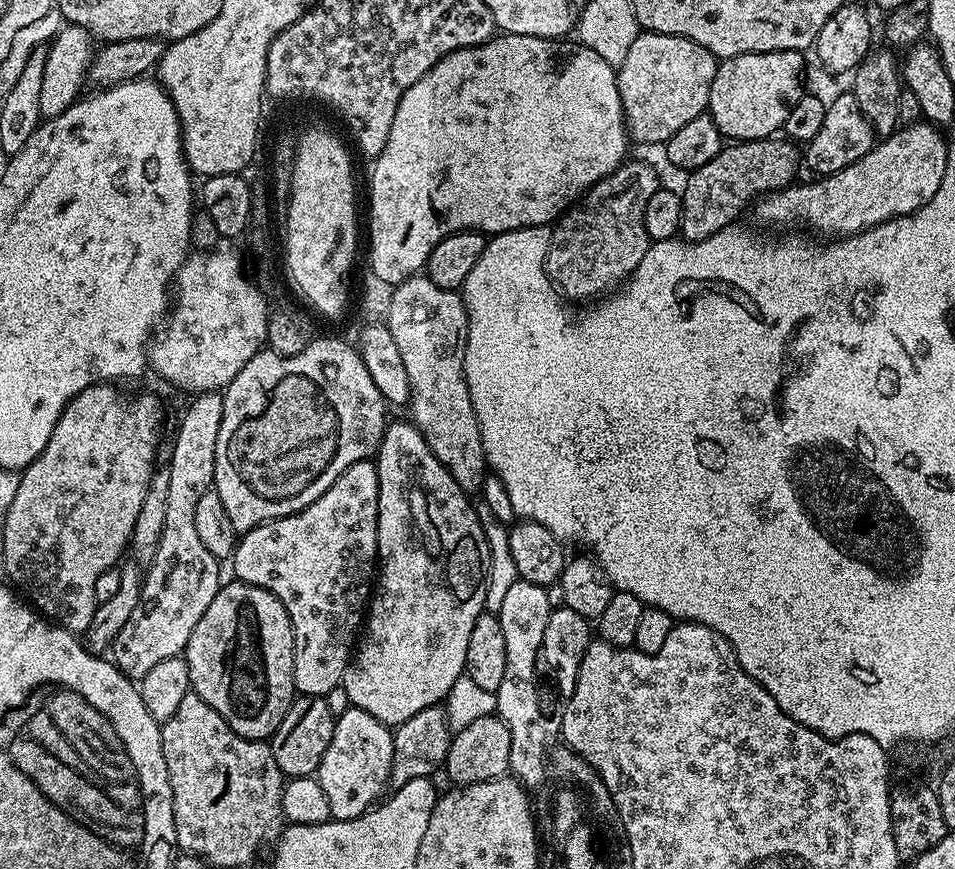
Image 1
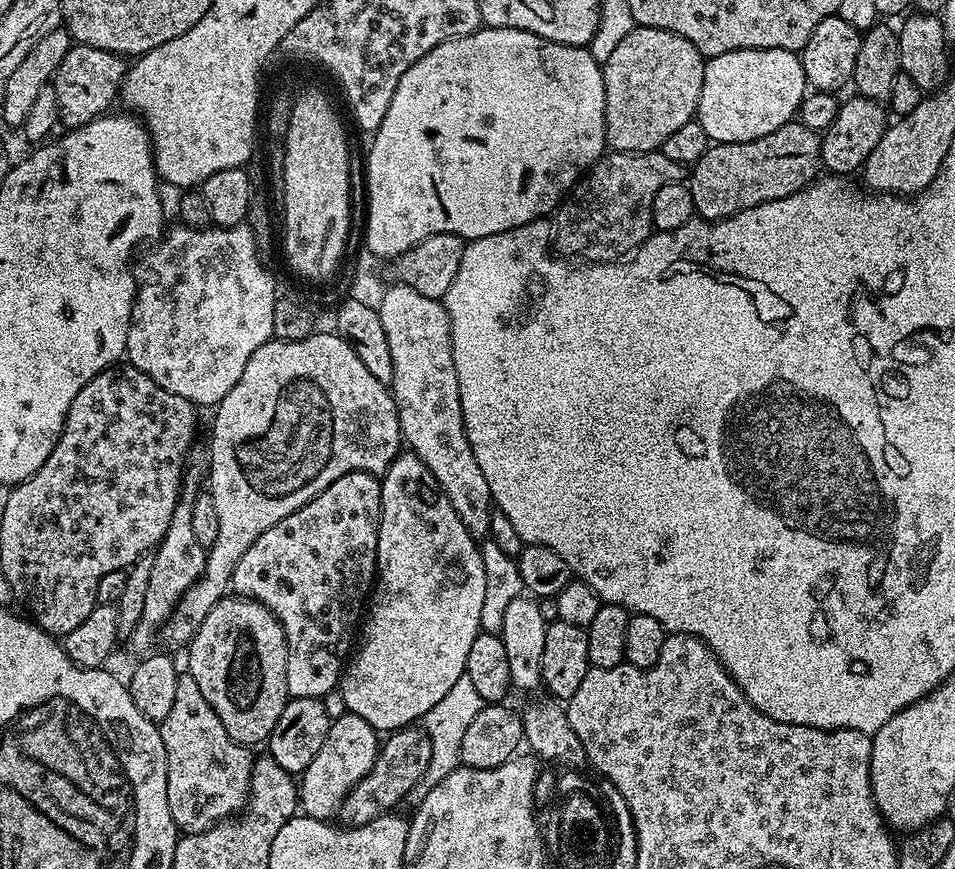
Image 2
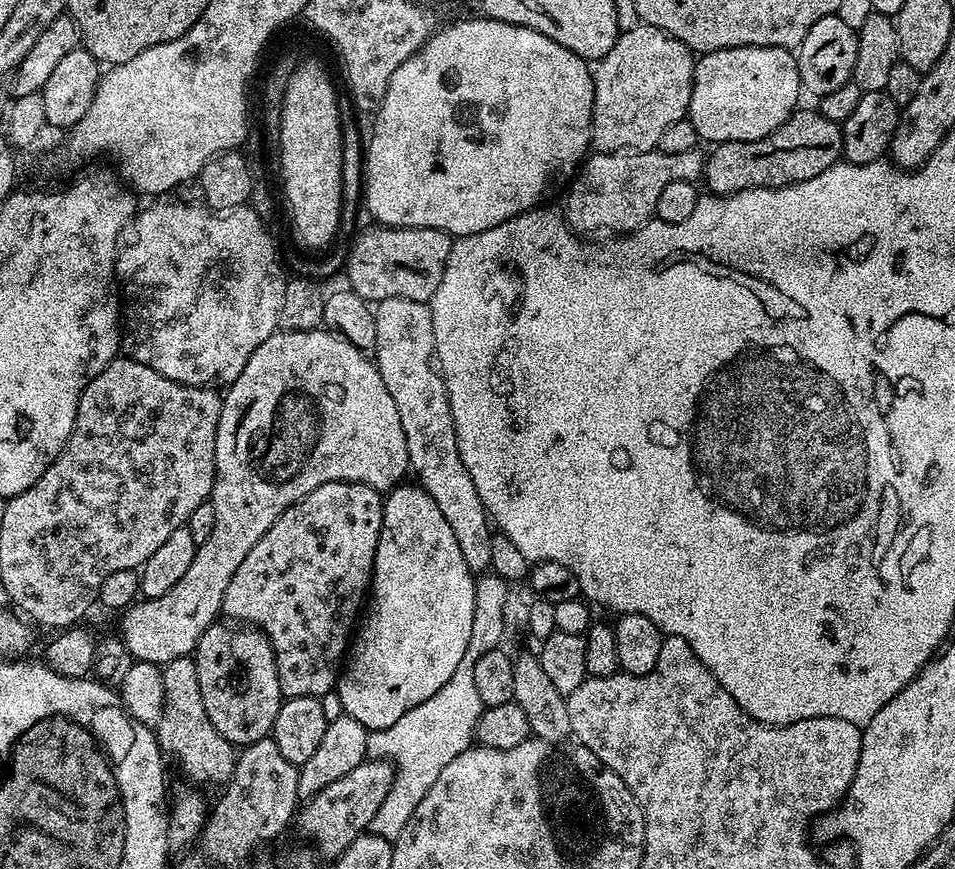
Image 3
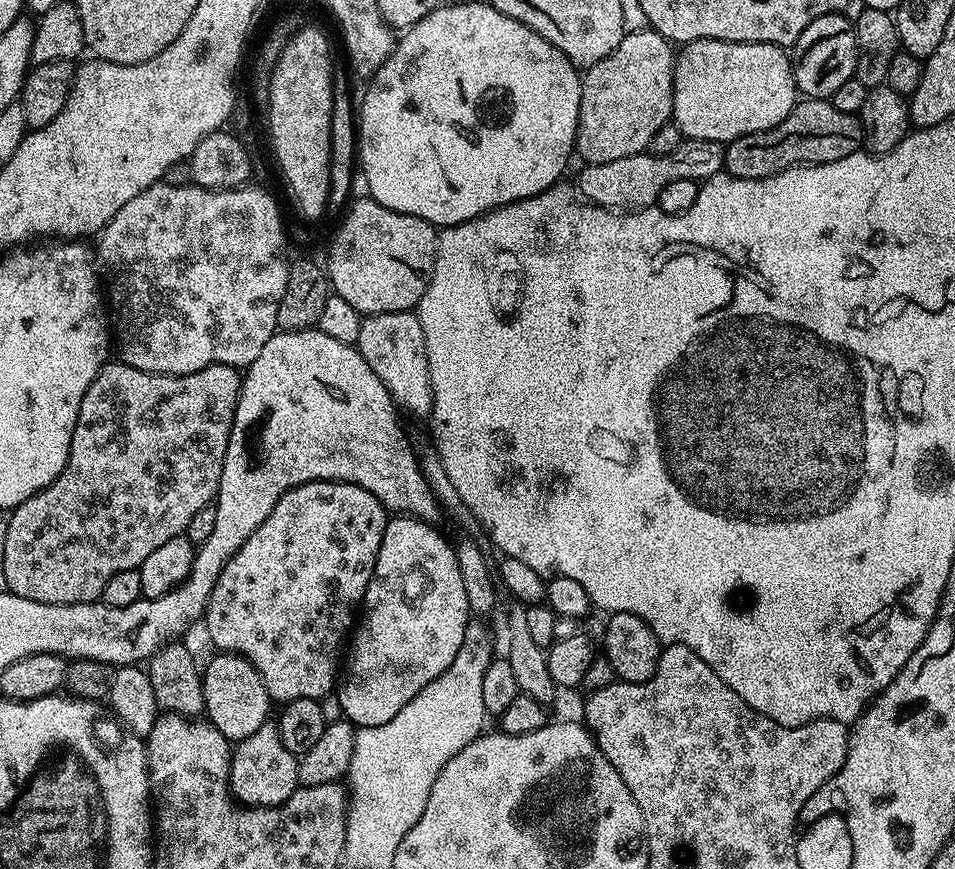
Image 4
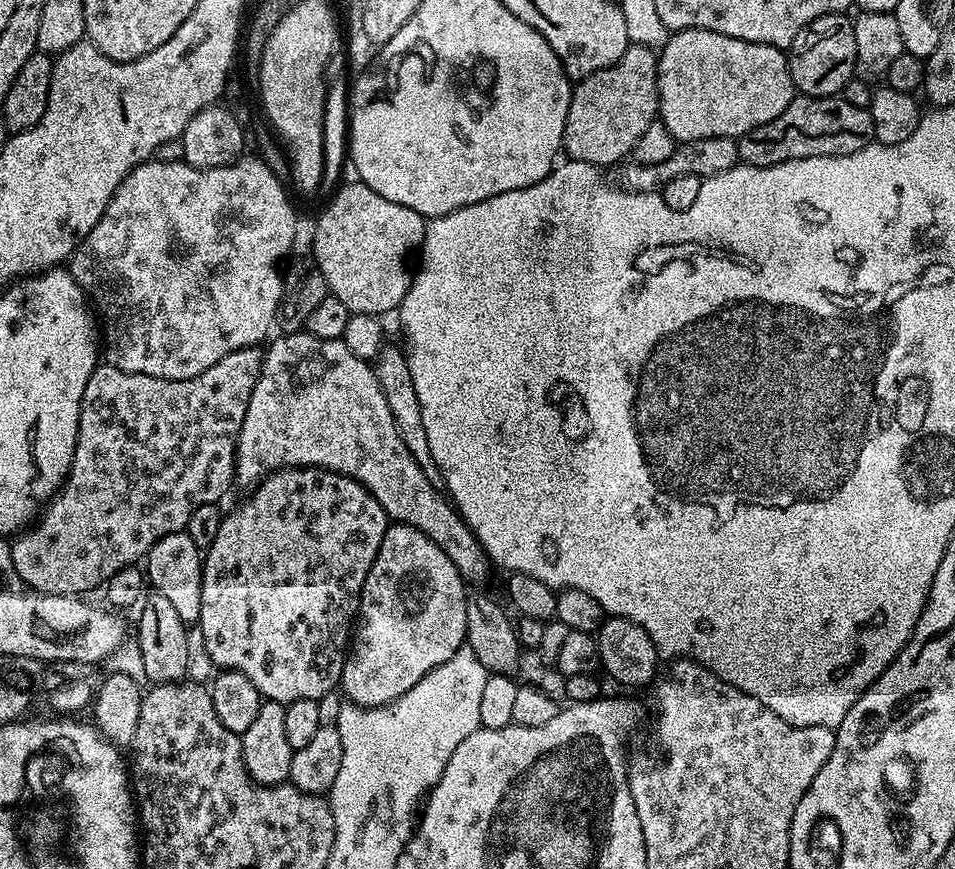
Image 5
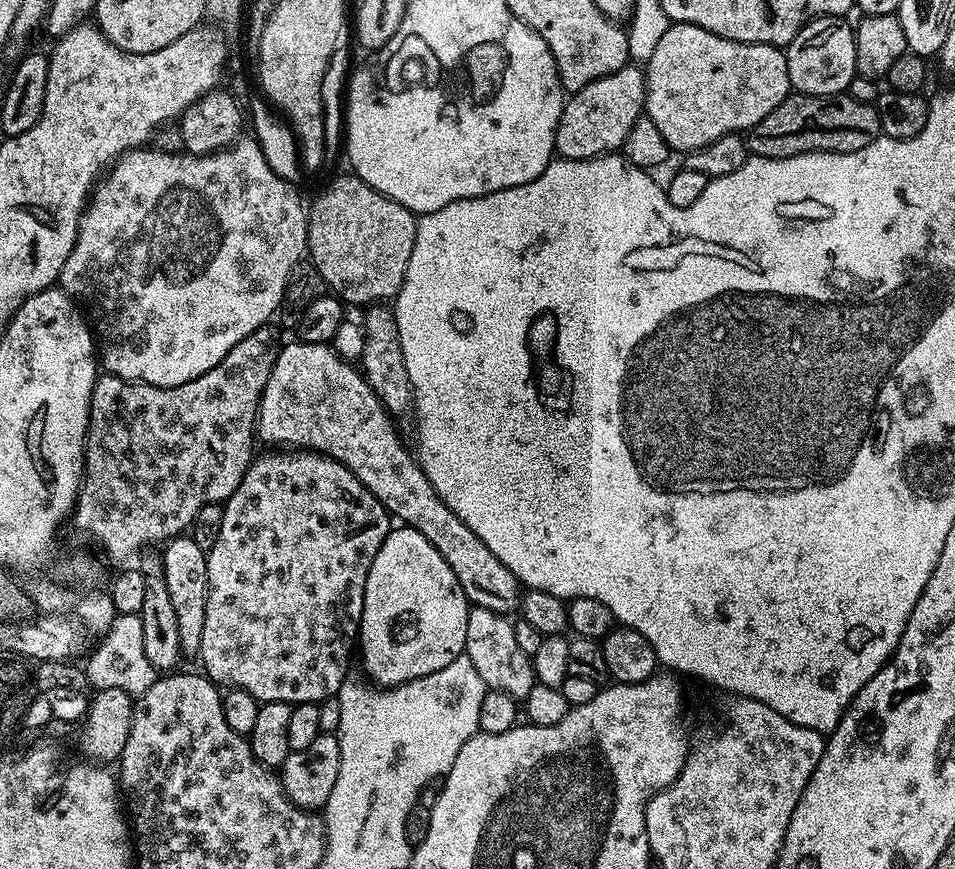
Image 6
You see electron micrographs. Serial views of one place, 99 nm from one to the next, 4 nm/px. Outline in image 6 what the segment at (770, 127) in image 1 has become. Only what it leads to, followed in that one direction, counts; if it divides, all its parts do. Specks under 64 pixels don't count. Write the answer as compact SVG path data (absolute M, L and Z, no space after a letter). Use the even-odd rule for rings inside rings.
M669 23L644 72L644 112L666 138L673 153L691 154L731 132L747 133L790 94L792 83L786 55L774 44L747 44L710 34L702 26Z

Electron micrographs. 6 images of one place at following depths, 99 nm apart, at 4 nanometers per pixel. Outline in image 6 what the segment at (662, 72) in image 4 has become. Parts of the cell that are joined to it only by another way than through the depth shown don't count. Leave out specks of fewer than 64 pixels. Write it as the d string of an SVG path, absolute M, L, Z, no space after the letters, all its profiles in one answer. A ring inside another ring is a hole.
M629 66L606 78L598 78L590 82L590 86L582 86L582 90L571 93L565 99L556 131L556 152L563 159L589 160L595 156L607 156L623 149L626 134L630 134L630 126L634 126L636 119L644 112L644 72L635 67Z

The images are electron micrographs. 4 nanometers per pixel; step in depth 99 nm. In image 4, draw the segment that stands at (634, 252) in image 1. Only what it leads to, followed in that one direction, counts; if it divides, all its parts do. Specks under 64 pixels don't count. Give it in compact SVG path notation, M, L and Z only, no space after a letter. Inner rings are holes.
M685 139L674 150L674 154L655 156L650 151L630 154L630 158L618 158L615 162L601 164L584 164L580 172L578 192L587 203L596 204L599 208L615 210L617 213L639 212L642 208L655 205L662 186L678 182L678 178L703 182L711 176L721 175L724 166L725 145L709 140Z

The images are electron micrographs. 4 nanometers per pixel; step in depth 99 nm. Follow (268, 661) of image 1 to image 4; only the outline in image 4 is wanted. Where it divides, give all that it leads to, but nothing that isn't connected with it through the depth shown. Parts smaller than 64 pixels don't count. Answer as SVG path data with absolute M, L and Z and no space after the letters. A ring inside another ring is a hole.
M220 652L202 668L204 686L204 712L208 723L230 742L238 742L242 738L250 738L258 726L269 723L268 704L270 697L258 670L244 656L235 652Z

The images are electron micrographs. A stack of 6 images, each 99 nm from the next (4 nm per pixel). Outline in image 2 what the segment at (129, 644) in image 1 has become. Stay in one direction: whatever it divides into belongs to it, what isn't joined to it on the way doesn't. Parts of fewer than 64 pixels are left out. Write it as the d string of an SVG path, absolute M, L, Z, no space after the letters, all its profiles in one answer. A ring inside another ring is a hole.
M189 467L184 474L184 485L180 487L180 501L174 506L174 518L160 543L154 549L154 566L150 569L150 583L146 589L146 606L142 606L142 618L135 631L144 636L152 636L161 631L165 622L172 616L178 602L194 586L196 579L204 573L206 549L198 542L191 525L194 502L202 491L200 472Z

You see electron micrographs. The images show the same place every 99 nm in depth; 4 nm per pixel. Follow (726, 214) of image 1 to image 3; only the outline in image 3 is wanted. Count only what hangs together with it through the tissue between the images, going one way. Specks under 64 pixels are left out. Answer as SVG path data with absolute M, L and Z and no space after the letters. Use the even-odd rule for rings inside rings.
M797 110L778 130L774 130L761 140L731 140L725 144L715 145L707 153L704 165L703 183L708 183L707 191L718 196L729 196L731 192L741 192L751 188L781 188L794 184L798 180L809 180L831 164L837 163L844 155L844 129L839 124L830 122L818 110L803 112Z

